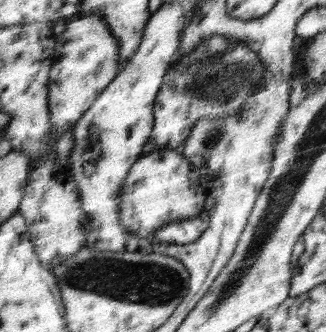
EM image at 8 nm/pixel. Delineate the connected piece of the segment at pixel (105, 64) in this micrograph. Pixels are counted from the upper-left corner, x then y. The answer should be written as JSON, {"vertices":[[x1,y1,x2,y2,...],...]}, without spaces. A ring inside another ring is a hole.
{"vertices":[[102,16,78,17,65,22,64,31,57,37,56,58,49,73,49,121,53,124,53,141,71,129,81,119,94,100,109,87,121,71,120,41,108,21]]}

